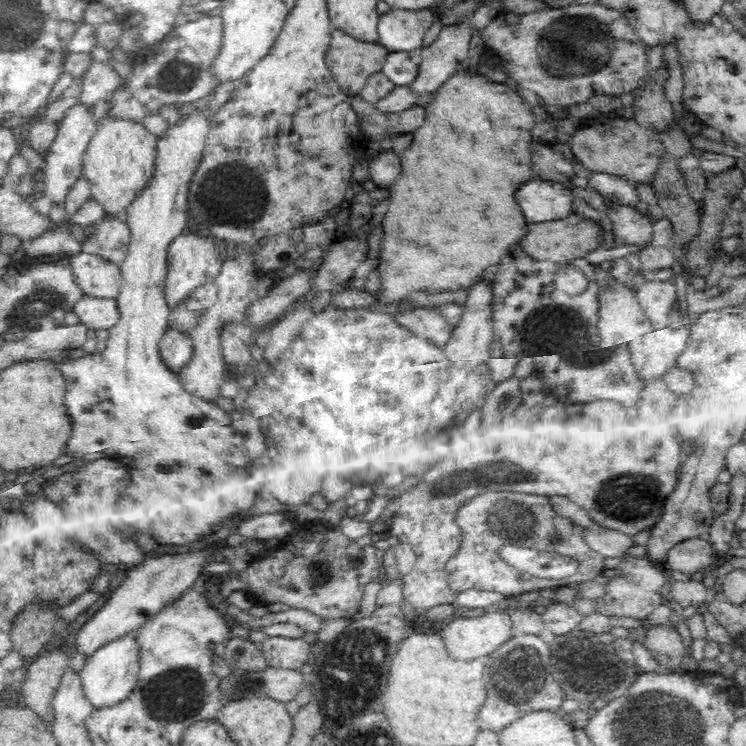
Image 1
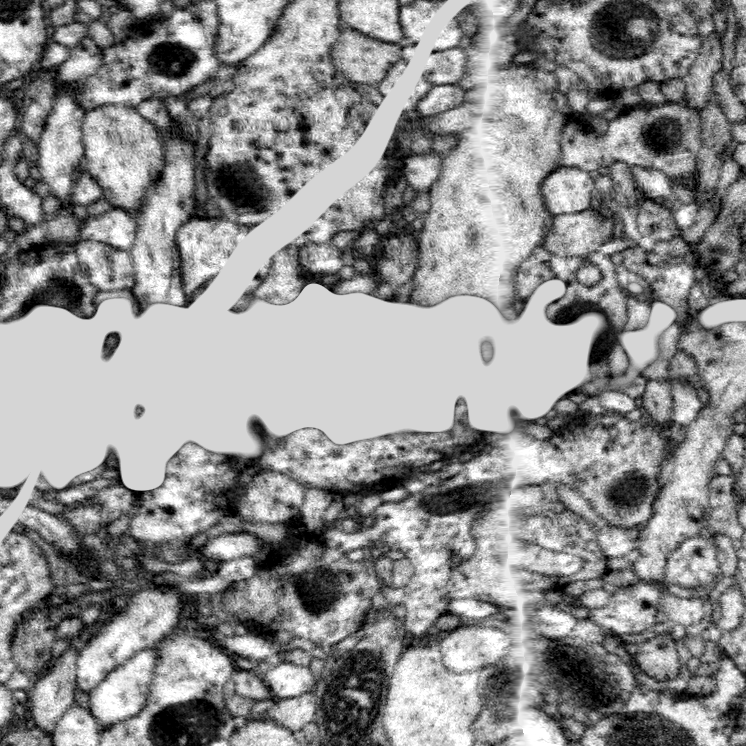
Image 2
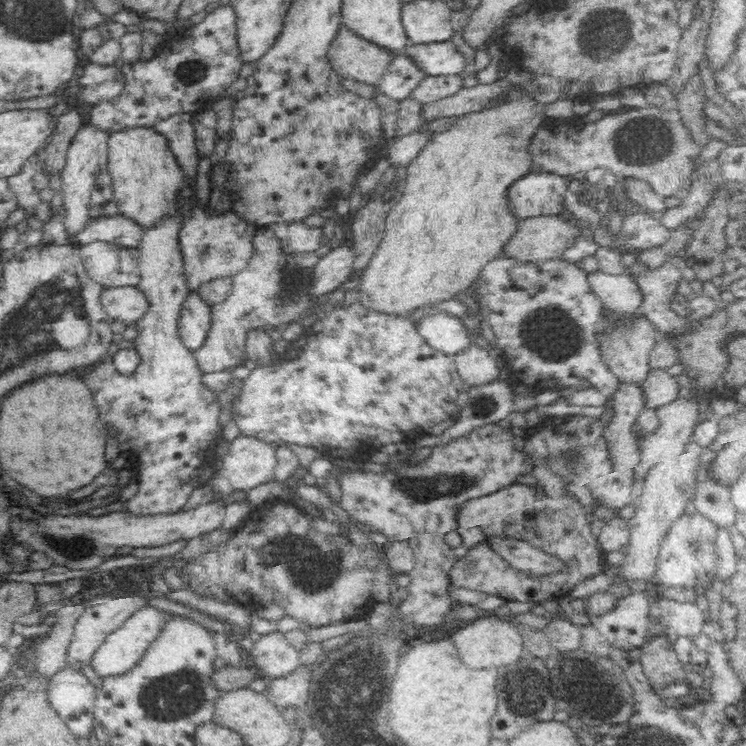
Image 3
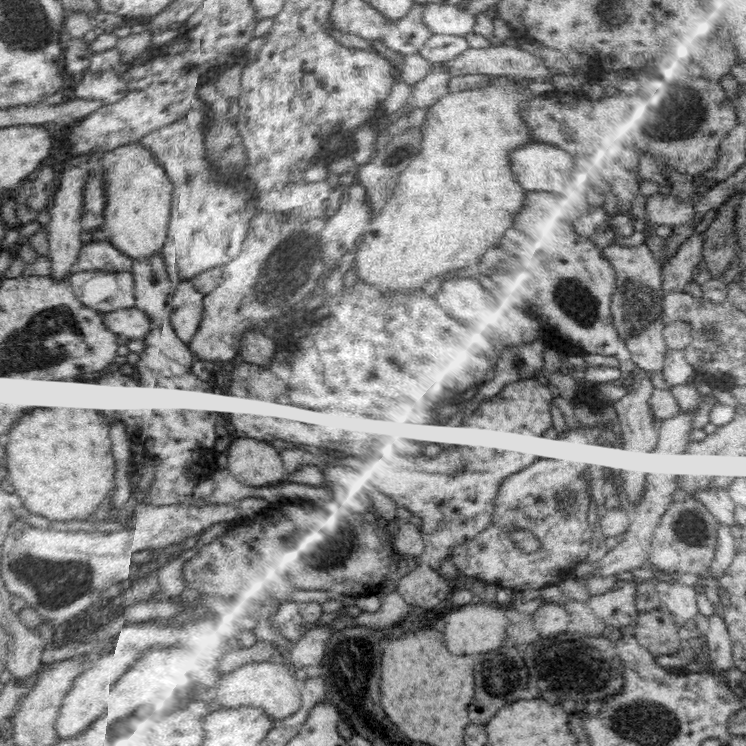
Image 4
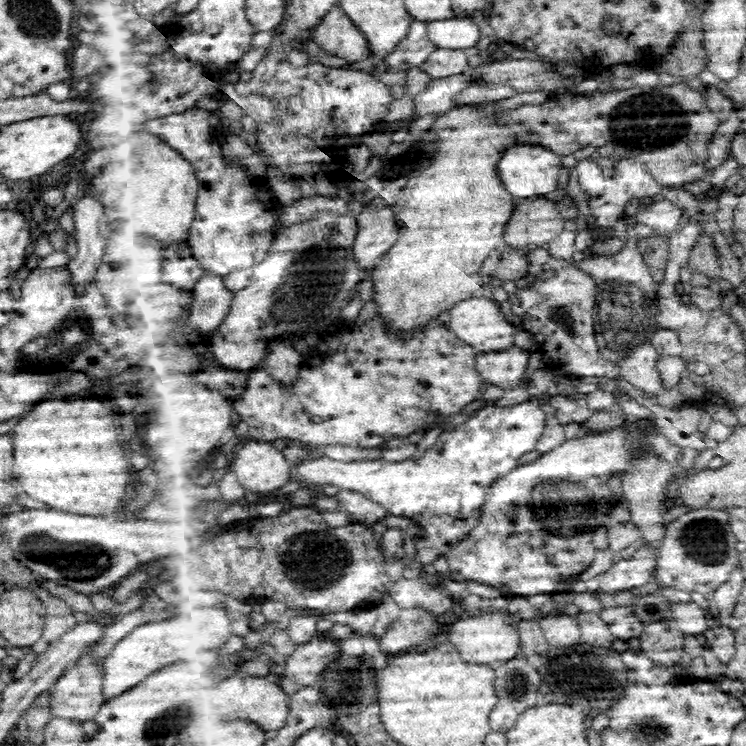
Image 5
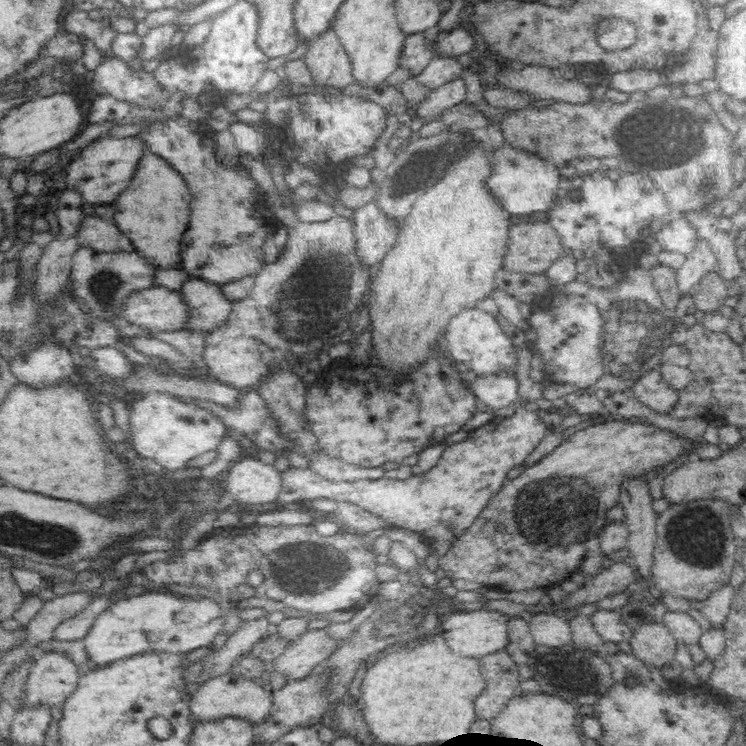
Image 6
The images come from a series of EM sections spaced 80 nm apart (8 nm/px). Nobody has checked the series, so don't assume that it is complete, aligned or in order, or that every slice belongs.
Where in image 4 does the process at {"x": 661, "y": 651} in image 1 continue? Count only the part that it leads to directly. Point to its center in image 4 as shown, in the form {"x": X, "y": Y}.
{"x": 658, "y": 632}

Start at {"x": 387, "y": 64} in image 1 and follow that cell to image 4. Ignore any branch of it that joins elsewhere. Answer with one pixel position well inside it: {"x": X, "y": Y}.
{"x": 451, "y": 20}

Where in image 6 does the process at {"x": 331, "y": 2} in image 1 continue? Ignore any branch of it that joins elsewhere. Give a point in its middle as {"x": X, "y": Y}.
{"x": 365, "y": 21}

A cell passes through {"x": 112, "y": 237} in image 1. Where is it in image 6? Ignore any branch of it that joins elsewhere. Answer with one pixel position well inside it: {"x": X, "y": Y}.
{"x": 96, "y": 234}

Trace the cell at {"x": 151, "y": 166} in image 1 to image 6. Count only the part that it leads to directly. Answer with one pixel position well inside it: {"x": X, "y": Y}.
{"x": 152, "y": 213}

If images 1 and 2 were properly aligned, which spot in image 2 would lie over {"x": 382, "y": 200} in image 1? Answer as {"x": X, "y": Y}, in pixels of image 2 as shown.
{"x": 420, "y": 215}

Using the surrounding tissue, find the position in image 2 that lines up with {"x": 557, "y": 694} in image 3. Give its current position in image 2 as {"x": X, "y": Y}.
{"x": 543, "y": 680}

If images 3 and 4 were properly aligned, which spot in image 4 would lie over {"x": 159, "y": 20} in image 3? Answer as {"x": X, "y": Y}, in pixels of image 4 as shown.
{"x": 156, "y": 22}

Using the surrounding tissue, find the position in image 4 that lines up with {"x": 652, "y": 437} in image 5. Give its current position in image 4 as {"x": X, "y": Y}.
{"x": 644, "y": 410}

